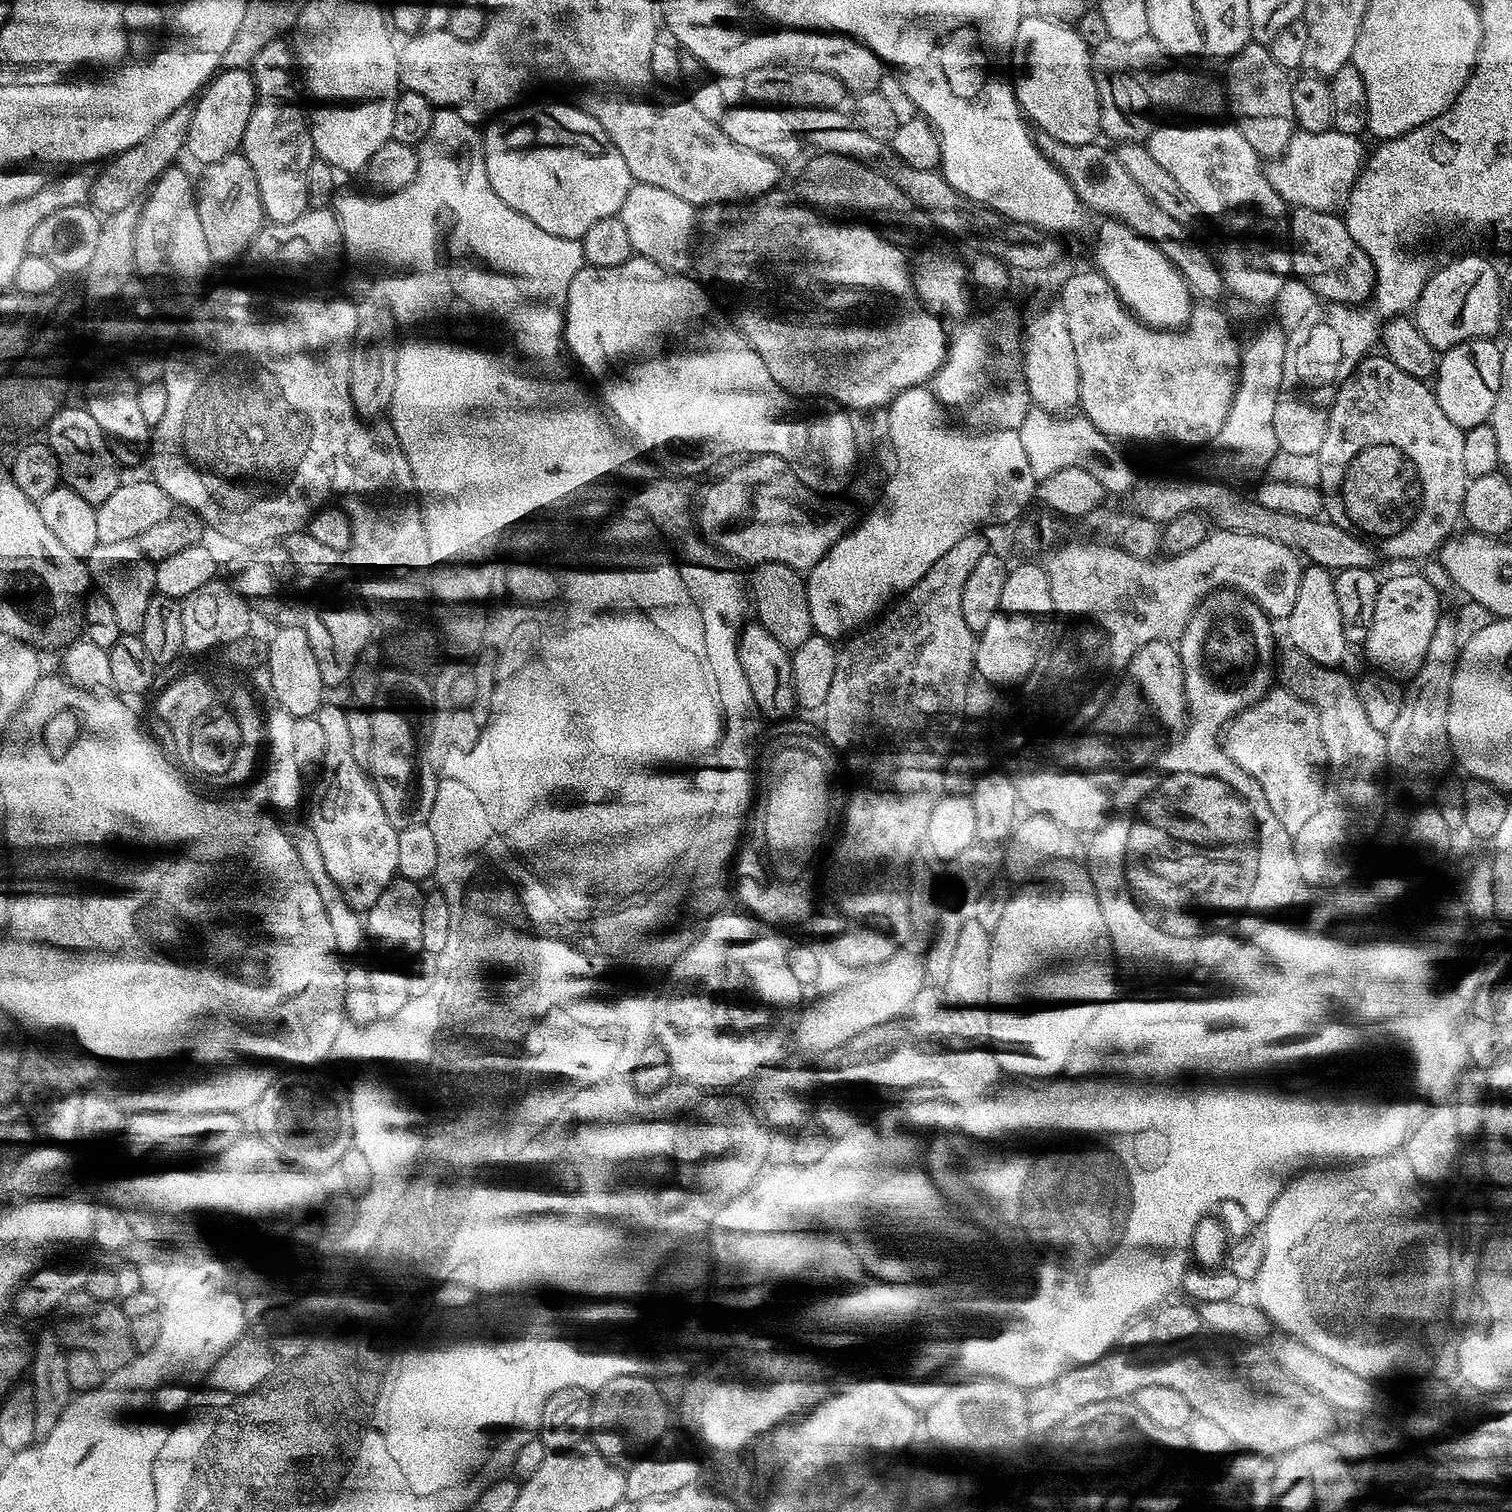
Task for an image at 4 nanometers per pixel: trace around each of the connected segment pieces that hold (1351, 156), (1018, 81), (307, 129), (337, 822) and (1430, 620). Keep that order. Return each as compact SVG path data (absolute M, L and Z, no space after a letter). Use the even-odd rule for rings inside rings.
M1297 130L1286 150L1267 161L1264 177L1292 208L1309 208L1319 212L1336 212L1347 201L1366 159L1366 147L1360 136L1335 130L1310 134Z
M1039 14L1025 15L1014 38L1010 68L1014 73L1016 101L1020 103L1020 110L1040 132L1050 134L1050 138L1063 144L1091 144L1101 135L1100 95L1092 73L1092 54L1086 42L1078 38L1073 25L1059 24L1057 20L1047 20Z
M281 38L262 46L262 50L258 50L258 54L252 59L250 71L256 83L257 98L254 110L250 114L250 122L246 122L246 134L240 143L242 155L246 162L250 162L250 170L254 170L254 178L258 180L258 194L262 194L262 210L265 217L273 224L294 222L294 218L302 218L302 214L309 209L306 170L310 170L314 149L309 117L296 101L298 72L294 67L294 53L289 41Z
M325 702L315 717L324 731L326 754L324 767L315 781L316 789L310 792L307 827L318 842L318 850L322 850L326 871L330 878L334 878L338 890L342 890L342 898L346 898L354 911L366 914L374 902L382 898L382 890L389 888L397 879L398 830L390 818L386 818L382 798L378 798L378 790L365 765L354 758L350 725L346 722L348 712L336 704Z
M1422 574L1416 576L1392 576L1381 583L1378 602L1374 602L1374 622L1370 622L1370 634L1366 634L1362 651L1368 655L1373 669L1393 678L1411 678L1422 666L1434 626L1438 626L1442 615L1441 593L1426 582Z

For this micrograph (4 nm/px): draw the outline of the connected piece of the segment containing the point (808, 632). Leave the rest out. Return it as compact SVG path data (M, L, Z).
M782 562L758 564L751 572L750 604L754 612L756 608L755 619L766 626L766 630L770 630L770 634L775 640L782 642L784 648L794 650L802 646L806 638L814 635L805 577Z

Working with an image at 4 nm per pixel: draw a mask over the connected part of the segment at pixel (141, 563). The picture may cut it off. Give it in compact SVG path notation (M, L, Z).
M135 540L100 543L86 561L95 591L110 602L121 633L138 634L146 618L146 606L156 592L156 564L148 560Z

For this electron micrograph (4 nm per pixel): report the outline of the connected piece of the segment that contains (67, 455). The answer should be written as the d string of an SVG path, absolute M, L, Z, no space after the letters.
M62 406L48 420L46 425L46 443L54 450L58 458L60 479L74 494L82 494L86 502L97 505L106 502L122 482L122 469L114 454L108 448L109 437L105 436L102 426L94 422L87 407L68 408Z

